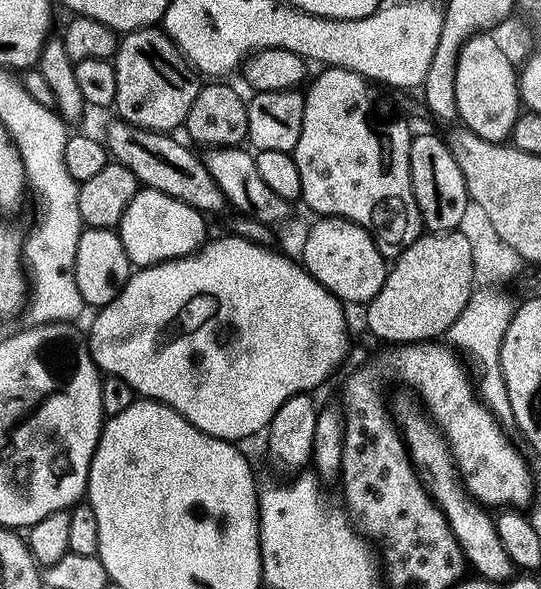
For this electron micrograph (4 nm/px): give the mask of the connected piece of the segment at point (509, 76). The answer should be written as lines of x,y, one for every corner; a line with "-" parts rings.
495,35
472,36
461,46
461,53
458,54
456,88
458,120
463,127
469,128
474,134
478,134
478,138
486,138
495,144
507,141
511,137
514,124
518,122
522,111
518,68
502,52
500,41

